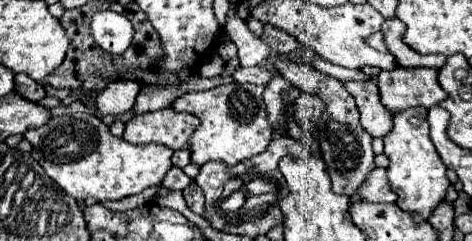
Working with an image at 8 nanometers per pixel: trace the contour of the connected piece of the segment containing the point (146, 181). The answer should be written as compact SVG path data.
M89 113L53 117L49 123L29 129L25 139L33 145L33 159L69 197L77 201L87 197L99 201L123 199L141 193L147 187L161 185L165 173L173 167L173 149L167 145L131 145L111 135L109 127Z

